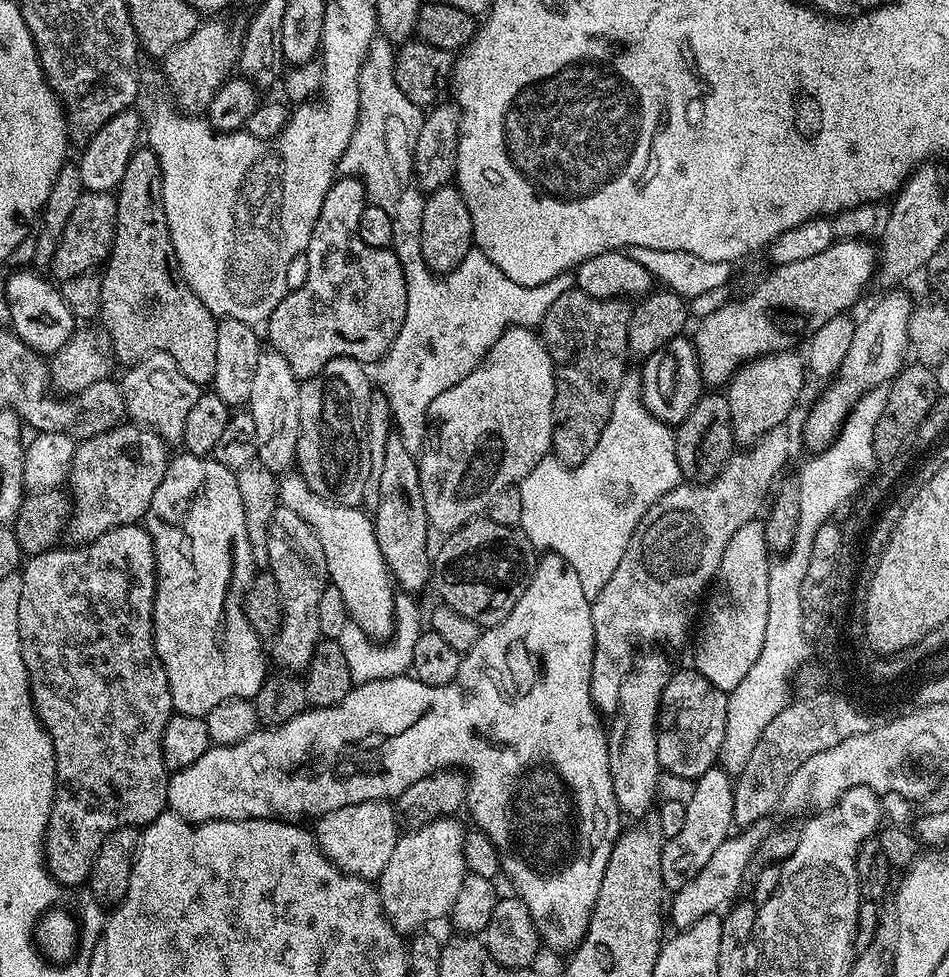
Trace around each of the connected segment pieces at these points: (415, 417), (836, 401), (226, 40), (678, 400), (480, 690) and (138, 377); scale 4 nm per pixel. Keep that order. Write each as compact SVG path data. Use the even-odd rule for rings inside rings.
M377 34L370 42L370 50L366 54L366 58L360 67L360 77L358 78L358 94L360 95L360 109L358 110L358 122L354 126L354 134L350 138L350 142L346 146L346 150L342 154L338 165L340 176L355 176L357 180L364 183L365 197L371 203L382 206L382 210L386 210L386 214L390 214L390 223L394 225L394 238L392 239L391 249L396 253L396 257L402 262L402 270L406 274L406 318L402 322L402 330L398 330L398 338L394 338L394 342L390 346L390 350L384 355L384 359L379 361L380 368L380 384L378 380L378 392L388 399L388 408L392 411L392 416L400 424L405 424L405 428L399 429L400 437L406 442L406 446L413 450L421 447L422 441L426 436L426 417L428 408L434 402L434 398L438 398L438 394L442 394L446 390L450 390L450 386L454 386L458 382L462 382L462 378L466 378L466 374L470 374L476 368L484 363L486 354L494 346L494 342L498 342L498 338L502 338L502 334L507 328L531 328L535 329L546 318L546 310L550 310L550 306L554 306L554 302L558 302L558 298L562 298L562 294L573 291L574 276L572 272L563 272L554 278L550 278L550 282L542 282L542 286L518 286L518 282L510 282L510 278L506 278L506 274L502 274L502 270L498 270L498 266L494 266L494 262L490 262L490 258L486 258L486 254L482 254L479 250L473 250L466 254L466 258L460 262L457 268L453 268L450 272L437 274L431 268L426 266L426 262L422 256L422 210L424 209L425 193L416 187L416 171L414 170L414 158L412 151L414 150L414 142L418 138L418 130L422 130L422 122L425 113L422 111L421 105L410 102L410 98L406 98L406 94L402 94L402 90L398 90L398 82L394 78L394 66L396 65L396 52L393 45L389 44L386 37Z
M903 291L891 293L892 300L880 300L873 306L872 312L859 317L854 330L854 342L850 342L850 354L846 354L846 362L842 362L839 373L831 377L828 389L816 400L816 405L808 412L802 438L811 442L815 449L827 448L844 420L851 414L857 402L872 388L887 385L892 377L904 367L906 353L909 351L908 331L910 330L910 314L914 300L903 296Z
M224 18L205 19L194 30L194 34L186 38L186 42L178 42L174 50L170 50L162 57L164 80L172 84L173 94L171 95L178 101L181 113L207 113L214 94L218 94L218 90L229 80L237 67L240 59L241 33L232 32L231 26L220 19ZM178 99L180 99L180 104Z
M684 334L678 335L670 342L666 342L666 346L654 350L654 354L650 354L639 369L640 397L646 410L650 410L654 418L669 426L681 424L686 414L694 410L694 406L706 392L706 385L700 373L700 363L696 357L695 343L686 337Z
M556 552L541 555L536 562L536 569L530 578L530 586L526 586L526 594L518 598L514 610L506 614L502 622L485 627L480 633L478 642L460 661L460 672L448 685L428 686L416 679L412 674L375 680L353 687L342 702L329 708L309 707L302 714L290 718L290 722L280 724L276 728L265 727L263 730L251 732L242 742L213 746L194 762L194 766L186 766L180 772L173 772L168 777L168 808L176 815L192 824L204 824L207 820L274 820L304 822L307 816L319 818L330 810L338 810L347 804L370 802L371 800L387 800L399 798L414 782L426 778L441 770L463 770L468 782L468 798L466 812L472 815L477 829L485 832L494 842L500 854L500 867L503 875L508 875L512 883L511 891L519 896L520 901L530 910L530 918L534 918L534 926L538 930L543 947L557 948L567 953L576 949L588 929L592 911L598 898L598 886L602 886L602 874L606 874L606 862L612 853L612 845L621 831L622 820L616 806L612 779L608 769L608 734L605 725L600 725L601 713L596 711L596 703L590 694L590 674L594 658L594 622L592 621L592 600L582 590L582 582L578 582L578 574Z
M152 352L143 356L127 369L122 379L124 411L135 423L149 428L155 436L161 436L169 446L179 445L184 439L186 418L194 410L194 402L202 395L201 385L195 384L178 366L174 358L165 352Z

